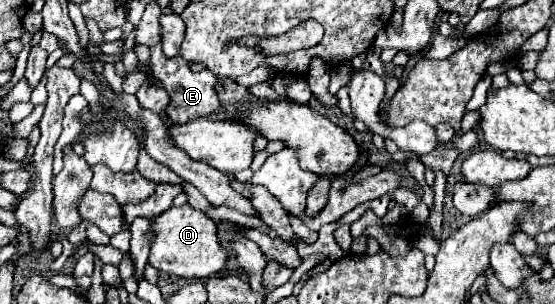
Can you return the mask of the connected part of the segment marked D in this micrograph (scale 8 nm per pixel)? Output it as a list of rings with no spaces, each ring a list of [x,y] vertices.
[[[189,203],[181,207],[169,207],[165,213],[157,215],[153,221],[153,231],[155,239],[151,245],[149,263],[163,273],[173,273],[189,279],[207,279],[227,265],[229,253],[219,241],[217,223],[203,211],[193,209]]]

